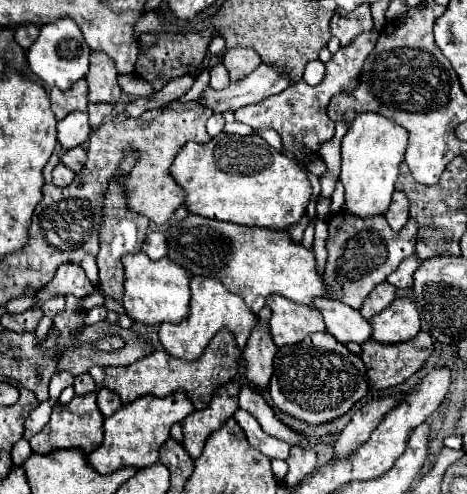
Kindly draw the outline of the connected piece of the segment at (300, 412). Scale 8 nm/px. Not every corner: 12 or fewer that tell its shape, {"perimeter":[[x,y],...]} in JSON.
{"perimeter":[[325,332],[279,348],[273,404],[309,426],[369,392],[361,358]]}

